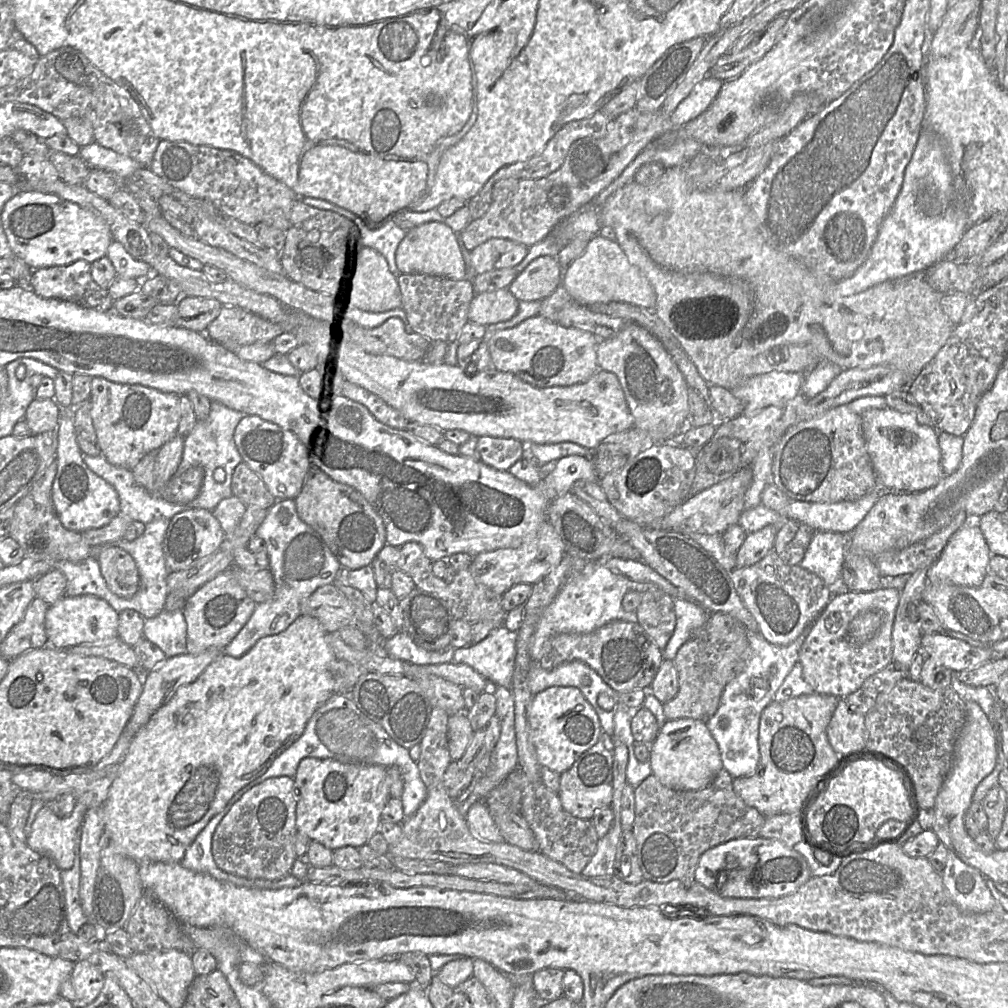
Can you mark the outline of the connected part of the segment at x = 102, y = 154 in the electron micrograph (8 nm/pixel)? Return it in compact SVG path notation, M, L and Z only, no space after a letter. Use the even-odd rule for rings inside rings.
M92 142L80 148L78 154L90 168L99 168L123 178L132 178L133 173L143 167L132 158Z

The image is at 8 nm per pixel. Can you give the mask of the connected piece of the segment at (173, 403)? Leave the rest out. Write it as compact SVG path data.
M103 377L91 381L91 417L101 454L112 465L132 470L149 452L177 435L179 396L139 384L122 384Z

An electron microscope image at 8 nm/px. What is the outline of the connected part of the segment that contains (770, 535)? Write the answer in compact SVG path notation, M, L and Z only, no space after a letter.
M768 525L747 534L741 547L736 553L738 567L749 567L762 560L774 547L778 528Z

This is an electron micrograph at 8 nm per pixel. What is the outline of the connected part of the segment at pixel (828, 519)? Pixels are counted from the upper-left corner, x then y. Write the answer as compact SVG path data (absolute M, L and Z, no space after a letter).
M875 490L855 501L810 503L791 500L787 518L811 527L815 532L851 534L880 496Z

